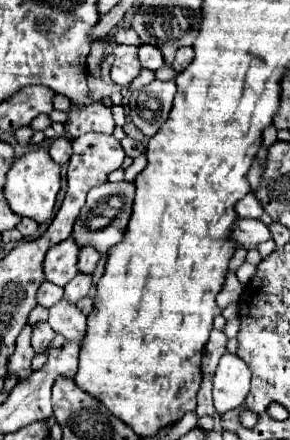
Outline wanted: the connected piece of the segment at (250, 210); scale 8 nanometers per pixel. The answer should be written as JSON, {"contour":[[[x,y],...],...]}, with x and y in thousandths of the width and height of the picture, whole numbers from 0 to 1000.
{"contour":[[[862,439],[848,448],[834,448],[814,466],[807,466],[807,480],[821,493],[897,493],[910,484],[903,466],[890,461],[890,452]]]}

